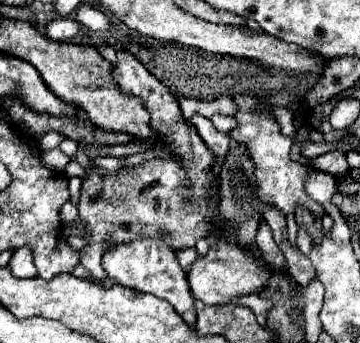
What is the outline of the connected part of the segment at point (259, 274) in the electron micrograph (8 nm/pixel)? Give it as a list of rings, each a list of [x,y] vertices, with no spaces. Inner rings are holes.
[[[220,239],[218,243],[212,243],[210,251],[204,257],[198,257],[192,269],[188,271],[188,283],[190,291],[196,299],[200,299],[206,305],[230,305],[232,301],[240,299],[242,295],[258,295],[266,281],[270,279],[272,271],[266,269],[252,253],[244,253],[242,249],[226,243]]]

